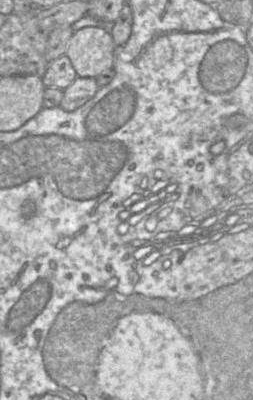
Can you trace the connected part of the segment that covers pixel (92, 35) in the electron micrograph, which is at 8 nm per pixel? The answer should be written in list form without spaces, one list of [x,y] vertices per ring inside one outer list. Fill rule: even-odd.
[[[86,27],[73,32],[65,55],[81,78],[96,78],[113,69],[116,45],[108,27]]]

